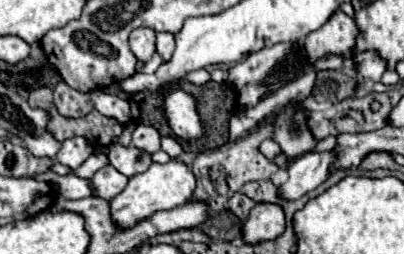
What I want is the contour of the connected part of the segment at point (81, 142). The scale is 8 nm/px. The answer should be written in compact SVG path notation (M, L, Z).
M82 136L76 138L68 138L66 142L62 142L60 152L56 154L56 160L64 166L70 166L72 170L78 168L90 154L94 152L94 148L90 146L90 142Z

